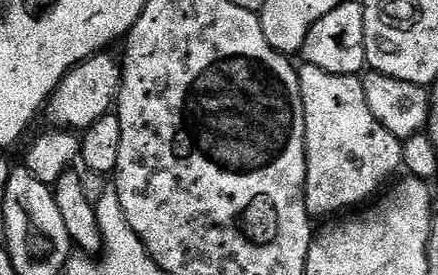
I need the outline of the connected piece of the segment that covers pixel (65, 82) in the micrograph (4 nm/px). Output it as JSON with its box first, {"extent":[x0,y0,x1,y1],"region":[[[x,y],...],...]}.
{"extent":[44,53,122,133],"region":[[[99,53],[82,63],[77,63],[60,81],[60,85],[50,96],[44,115],[51,119],[58,129],[69,129],[75,133],[87,131],[100,117],[115,110],[118,94],[122,89],[122,64],[110,53]]]}

